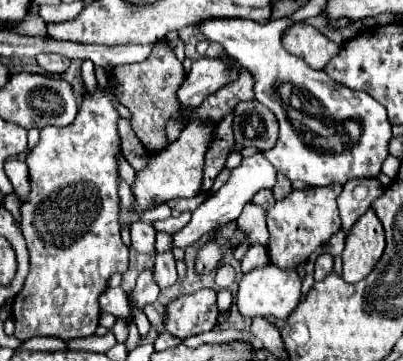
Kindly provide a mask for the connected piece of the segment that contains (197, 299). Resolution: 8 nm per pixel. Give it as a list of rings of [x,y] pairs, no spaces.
[[[203,288],[197,290],[195,294],[181,296],[167,306],[165,330],[185,340],[189,336],[213,330],[217,318],[219,318],[217,292]]]

